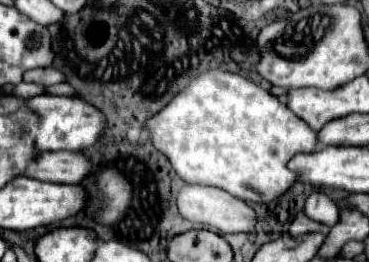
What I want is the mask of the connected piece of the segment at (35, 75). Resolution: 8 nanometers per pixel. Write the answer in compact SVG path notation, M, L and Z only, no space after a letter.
M40 67L40 69L28 69L22 81L38 83L38 85L54 85L54 83L62 83L64 75L54 67Z

